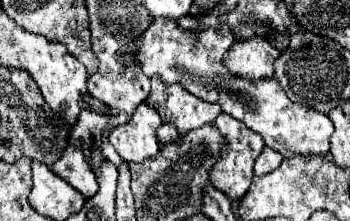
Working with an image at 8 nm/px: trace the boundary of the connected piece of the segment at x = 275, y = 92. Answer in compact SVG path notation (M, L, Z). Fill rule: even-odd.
M156 18L152 20L150 30L146 30L142 36L142 46L134 60L128 64L138 62L146 76L158 74L166 84L176 82L190 90L190 94L220 104L226 114L244 122L252 132L260 134L266 146L280 152L282 156L326 154L330 146L330 134L334 134L330 118L288 100L282 86L278 86L274 78L266 78L262 82L246 82L246 78L234 78L222 66L222 56L232 44L234 36L226 32L224 26L192 36L190 32L186 34L186 30L178 30L176 22L170 22L168 18Z

